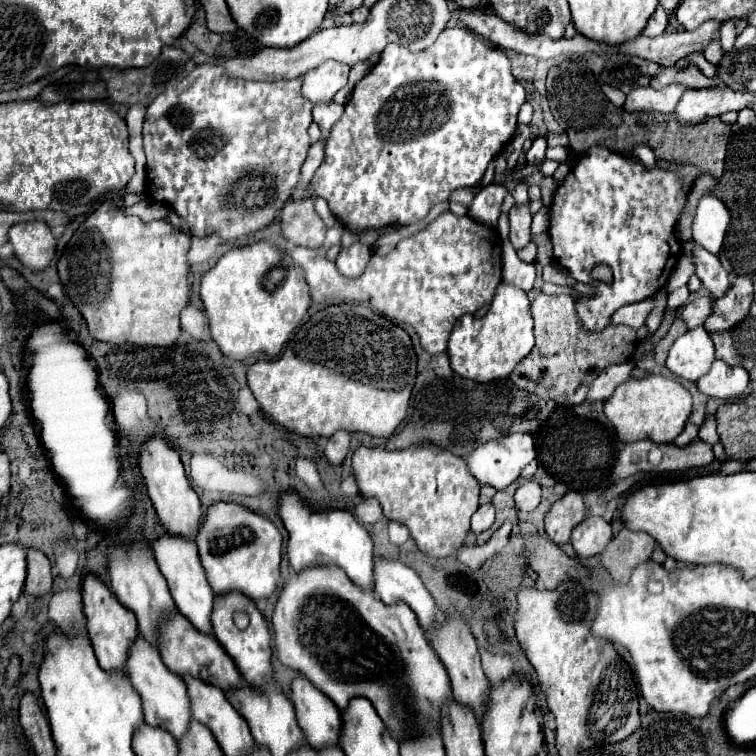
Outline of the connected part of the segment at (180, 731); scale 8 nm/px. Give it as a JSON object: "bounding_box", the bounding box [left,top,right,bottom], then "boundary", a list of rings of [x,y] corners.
{"bounding_box":[126,635,192,739],"boundary":[[[142,635],[136,639],[136,643],[132,643],[132,649],[128,651],[126,669],[128,669],[128,677],[130,677],[132,685],[140,693],[144,721],[154,727],[164,727],[176,739],[180,739],[188,731],[188,725],[192,719],[190,699],[188,699],[186,683],[182,681],[182,677],[174,675],[172,671],[168,671],[168,667],[164,667],[158,649],[154,645],[150,645],[148,641],[144,641]]]}

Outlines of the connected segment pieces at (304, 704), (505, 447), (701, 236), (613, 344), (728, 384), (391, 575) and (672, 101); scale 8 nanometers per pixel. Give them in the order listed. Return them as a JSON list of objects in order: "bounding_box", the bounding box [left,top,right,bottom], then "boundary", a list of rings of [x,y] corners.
[{"bounding_box":[292,675,342,749],"boundary":[[[304,675],[292,681],[292,703],[296,707],[298,725],[314,749],[338,743],[342,727],[340,711],[332,699],[316,689]]]},{"bounding_box":[468,433,536,489],"boundary":[[[512,433],[504,437],[504,443],[490,441],[472,455],[468,455],[468,469],[480,481],[480,485],[492,485],[506,489],[516,481],[522,469],[536,457],[534,439],[528,433]]]},{"bounding_box":[694,197,730,253],"boundary":[[[704,197],[696,209],[694,217],[694,241],[700,243],[706,251],[718,253],[730,223],[730,213],[718,197]]]},{"bounding_box":[510,293,636,407],"boundary":[[[540,293],[530,303],[534,319],[536,345],[522,363],[510,373],[512,383],[542,399],[554,399],[558,405],[572,407],[586,399],[592,381],[612,363],[630,361],[636,349],[636,331],[626,325],[608,325],[604,331],[584,331],[576,319],[572,295]]]},{"bounding_box":[698,361,750,399],"boundary":[[[714,361],[712,369],[698,379],[698,389],[708,397],[732,399],[746,391],[750,375],[744,367],[732,367],[724,361]]]},{"bounding_box":[374,559,436,631],"boundary":[[[380,559],[374,563],[374,591],[376,595],[392,605],[404,601],[416,613],[420,625],[428,631],[436,623],[436,603],[418,573],[402,561]]]},{"bounding_box":[626,85,688,113],"boundary":[[[668,85],[662,89],[652,87],[638,87],[628,93],[626,97],[626,111],[660,111],[672,113],[688,87],[684,85]]]}]

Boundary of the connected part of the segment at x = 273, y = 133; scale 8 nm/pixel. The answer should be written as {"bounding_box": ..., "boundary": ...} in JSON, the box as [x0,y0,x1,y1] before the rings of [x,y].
{"bounding_box":[142,63,314,241],"boundary":[[[204,63],[204,65],[196,67],[196,71],[192,71],[192,75],[188,75],[180,83],[172,85],[164,95],[158,95],[158,99],[154,99],[146,111],[142,135],[144,135],[144,151],[148,157],[148,163],[146,163],[148,197],[172,207],[174,213],[178,213],[186,221],[186,225],[194,237],[208,237],[212,233],[218,233],[224,241],[234,241],[238,237],[250,235],[250,233],[266,227],[282,211],[282,207],[290,199],[294,187],[298,185],[300,167],[302,167],[308,147],[310,147],[308,125],[312,123],[312,107],[314,105],[308,99],[304,99],[304,95],[302,95],[302,79],[272,81],[272,83],[270,81],[248,81],[248,79],[242,81],[236,77],[228,77],[220,67],[216,67],[212,63]]]}

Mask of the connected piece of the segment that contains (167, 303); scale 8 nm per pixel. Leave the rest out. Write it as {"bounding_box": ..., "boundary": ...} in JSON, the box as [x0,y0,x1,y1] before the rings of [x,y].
{"bounding_box":[58,201,190,345],"boundary":[[[104,201],[72,235],[64,255],[58,261],[58,273],[68,297],[80,309],[94,339],[112,345],[172,345],[180,335],[180,311],[190,303],[188,273],[190,265],[186,253],[190,249],[190,235],[176,229],[166,219],[144,223],[140,217],[128,217],[112,201]]]}

